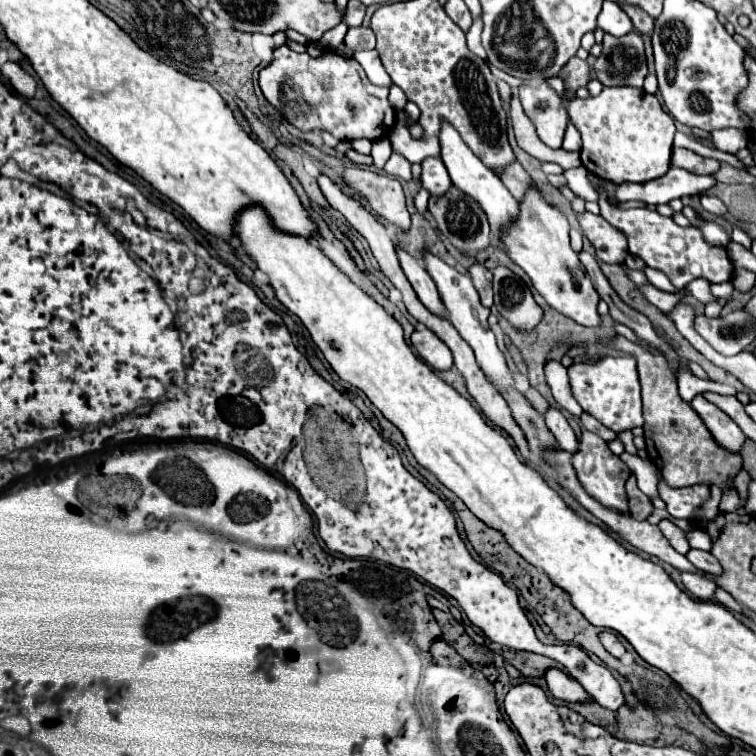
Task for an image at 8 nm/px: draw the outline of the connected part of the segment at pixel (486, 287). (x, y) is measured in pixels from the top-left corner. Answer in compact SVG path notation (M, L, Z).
M473 263L471 265L471 279L473 279L473 285L481 297L481 303L485 307L491 307L494 304L494 292L491 289L491 271L487 267L483 267L481 263Z

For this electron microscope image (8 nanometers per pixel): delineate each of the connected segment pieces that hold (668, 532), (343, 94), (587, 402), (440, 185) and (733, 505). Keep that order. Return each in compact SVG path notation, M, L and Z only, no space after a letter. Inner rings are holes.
M663 519L659 523L659 529L667 537L667 541L673 545L673 549L677 549L681 555L687 555L687 551L691 547L689 547L689 541L687 541L687 533L683 529L679 529L677 525L673 525L669 519Z
M287 45L277 47L273 53L273 63L259 73L259 85L261 85L261 91L267 97L267 101L273 107L277 107L283 113L283 117L291 125L295 125L299 131L321 129L321 131L333 133L339 141L343 141L343 139L353 141L355 137L365 137L365 139L375 141L375 139L389 135L395 125L395 109L387 101L389 87L373 85L367 79L363 67L355 59L341 57L335 51L323 51L321 57L313 59L307 53L295 53Z
M631 355L625 357L603 357L597 363L577 361L569 367L569 379L573 397L583 407L583 411L591 413L599 423L619 433L625 429L641 427L641 387L637 381L637 361Z
M429 157L421 163L423 173L421 173L421 183L423 187L431 193L431 195L443 195L449 187L451 187L451 179L449 173L443 165L441 159L437 157Z
M735 489L725 491L725 493L723 493L723 499L721 499L719 509L721 509L723 513L729 513L729 511L735 511L737 507L739 507L739 495L737 495L737 491L735 491Z

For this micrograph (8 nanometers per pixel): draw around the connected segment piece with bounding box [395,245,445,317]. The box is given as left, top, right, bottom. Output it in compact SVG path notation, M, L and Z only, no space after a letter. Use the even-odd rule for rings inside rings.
M395 245L395 251L397 251L397 257L399 257L399 263L401 263L401 269L403 273L407 275L411 287L415 289L419 301L435 315L439 317L445 317L445 307L443 307L443 301L437 293L437 287L433 285L433 279L429 277L429 273L425 271L425 267L413 257L409 255L405 249L401 249L399 245Z

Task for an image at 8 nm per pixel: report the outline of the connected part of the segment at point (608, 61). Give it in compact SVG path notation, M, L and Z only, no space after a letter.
M635 31L613 37L603 37L603 51L595 61L595 77L605 87L643 87L647 77L647 61L643 51L643 39Z

